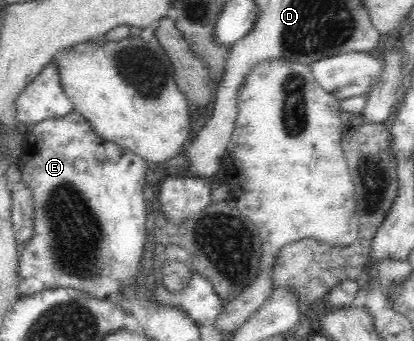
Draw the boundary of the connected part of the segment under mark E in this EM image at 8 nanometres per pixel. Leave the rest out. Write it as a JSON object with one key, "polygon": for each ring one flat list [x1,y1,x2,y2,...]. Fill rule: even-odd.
{"polygon":[[75,111,60,119,41,121,30,126,24,134,24,145,17,165,22,180,33,189,35,237,19,254,18,292,27,296,44,289,71,286,118,305,121,289,130,284,139,272,147,242,147,205,143,191,151,163,135,150,99,136,90,122]]}

